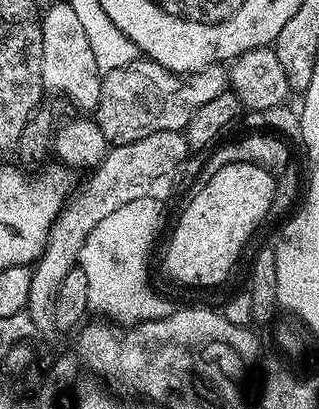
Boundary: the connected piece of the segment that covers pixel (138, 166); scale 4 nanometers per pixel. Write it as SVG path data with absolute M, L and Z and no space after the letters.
M179 130L154 132L154 136L142 136L130 144L112 146L108 155L87 177L86 184L60 210L54 225L51 226L46 248L42 256L33 265L28 309L41 339L48 342L58 331L54 324L55 299L64 277L79 263L82 245L88 242L89 234L110 212L130 204L133 200L158 200L163 203L172 194L176 186L176 177L180 174L180 165L190 157L190 151L183 133Z

